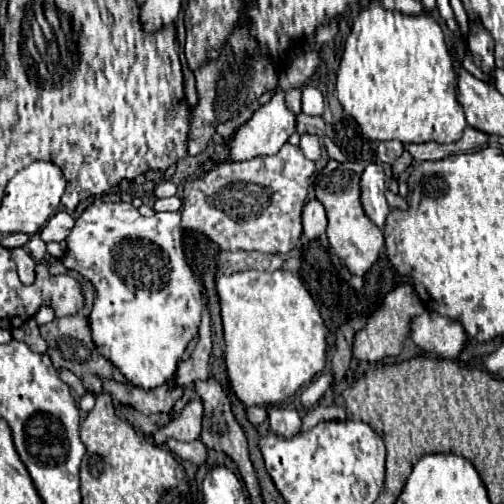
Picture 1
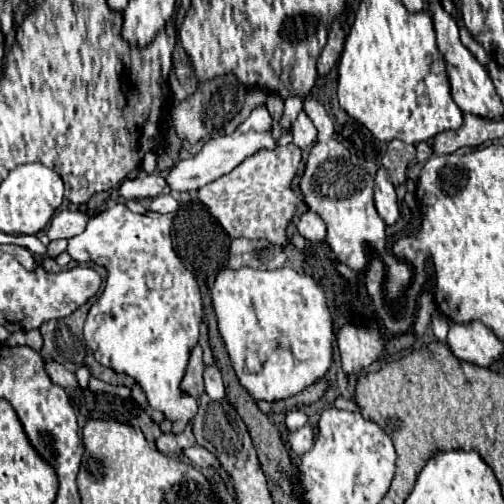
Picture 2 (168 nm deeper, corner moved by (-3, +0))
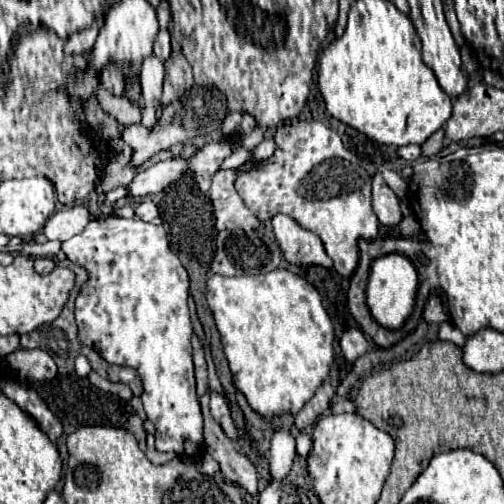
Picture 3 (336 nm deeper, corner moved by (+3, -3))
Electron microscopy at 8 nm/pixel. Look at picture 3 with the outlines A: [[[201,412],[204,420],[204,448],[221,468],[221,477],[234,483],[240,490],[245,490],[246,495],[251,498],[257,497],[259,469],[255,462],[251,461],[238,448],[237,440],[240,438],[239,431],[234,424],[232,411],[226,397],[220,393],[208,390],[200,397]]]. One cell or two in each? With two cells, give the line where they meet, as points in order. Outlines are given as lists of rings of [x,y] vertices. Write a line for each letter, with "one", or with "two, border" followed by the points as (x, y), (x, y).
A: two, border (208, 391), (211, 416), (222, 430), (236, 441)

